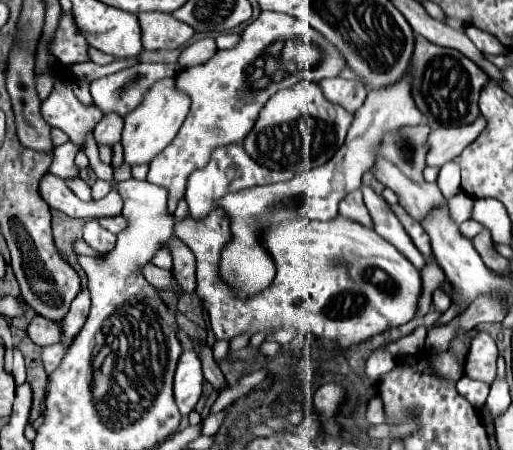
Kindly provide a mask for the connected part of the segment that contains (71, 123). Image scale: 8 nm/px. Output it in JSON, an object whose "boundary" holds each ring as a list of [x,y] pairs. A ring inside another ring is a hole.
{"boundary":[[[56,77],[52,93],[40,103],[40,113],[50,127],[62,129],[72,143],[82,147],[86,131],[92,131],[102,119],[98,107],[84,107],[72,93],[72,83]]]}

